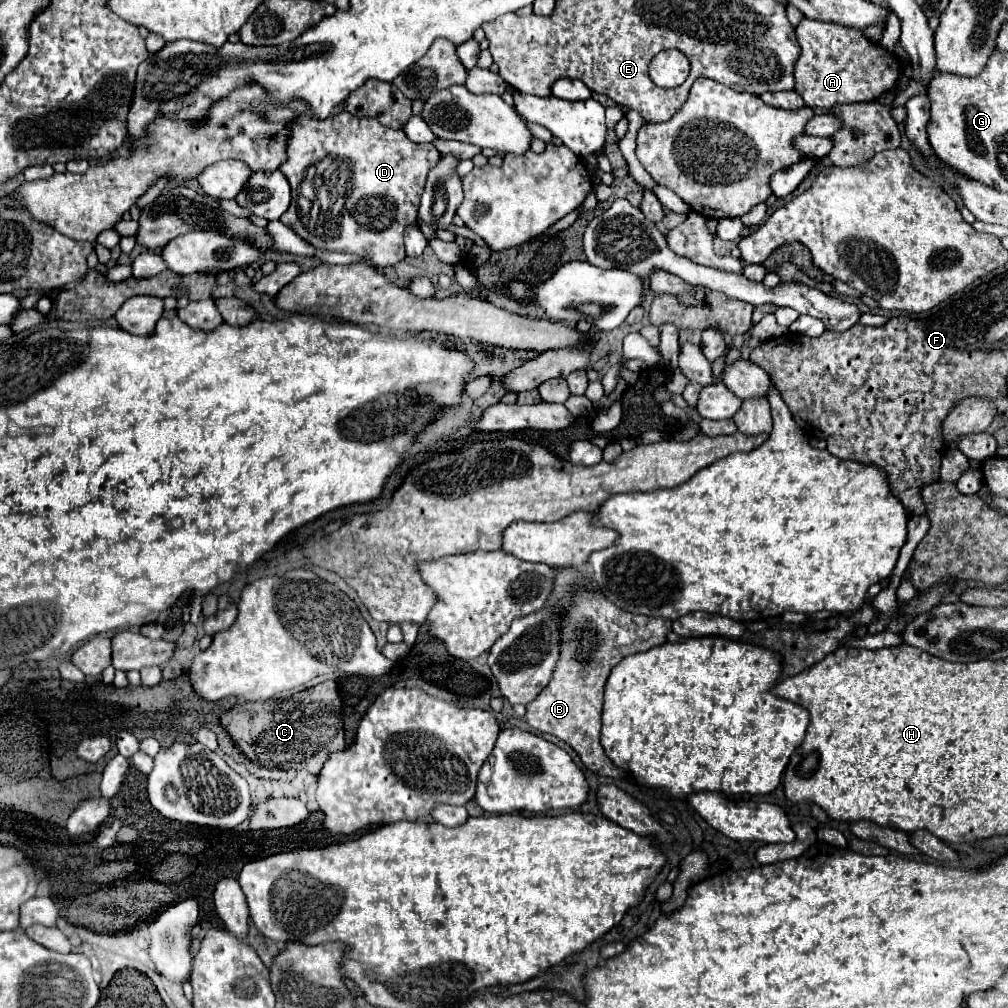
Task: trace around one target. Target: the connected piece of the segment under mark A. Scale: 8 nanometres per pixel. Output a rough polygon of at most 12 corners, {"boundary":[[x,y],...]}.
{"boundary":[[803,18],[795,92],[873,102],[901,60],[853,26]]}

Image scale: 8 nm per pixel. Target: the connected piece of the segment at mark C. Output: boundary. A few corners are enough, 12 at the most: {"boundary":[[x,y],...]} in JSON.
{"boundary":[[337,682],[223,714],[259,766],[319,774],[345,748]]}

